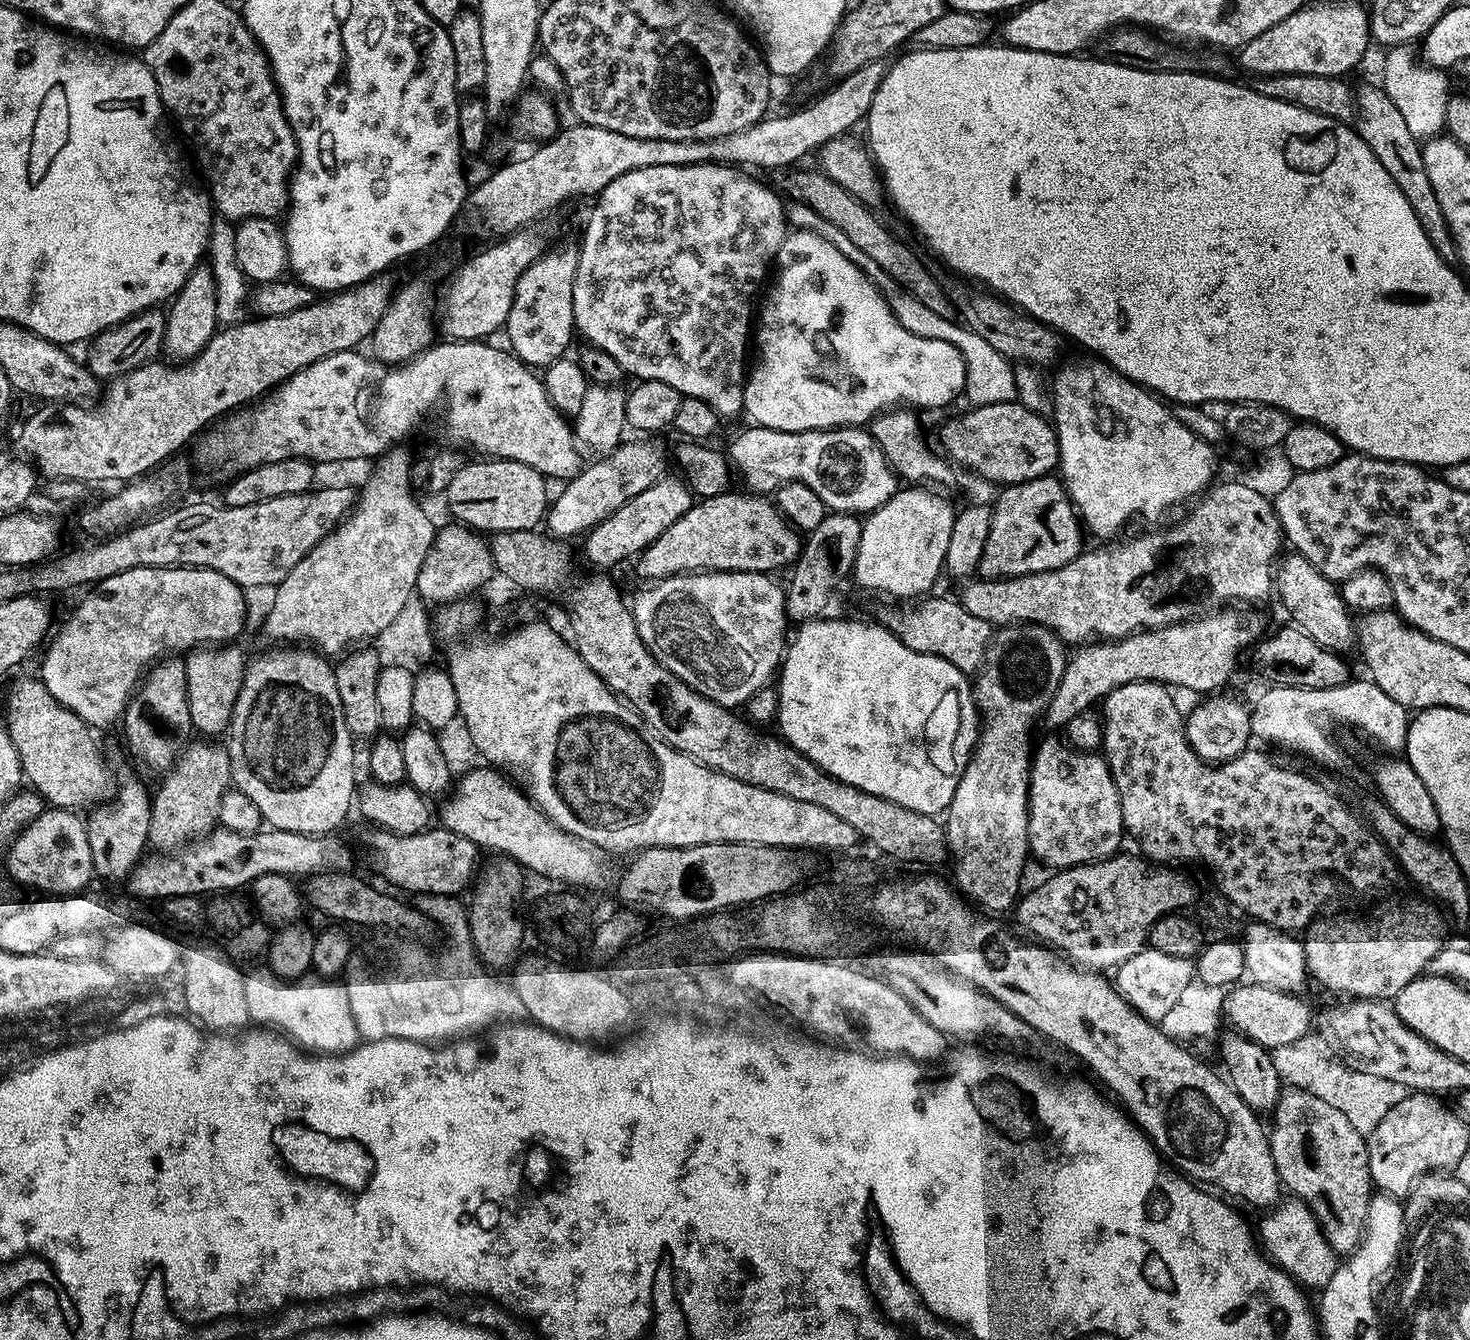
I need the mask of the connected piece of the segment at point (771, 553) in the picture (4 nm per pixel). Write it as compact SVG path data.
M729 490L718 494L717 496L706 496L697 499L690 510L686 510L686 514L682 514L682 518L678 518L678 522L674 522L674 526L670 526L670 530L666 530L656 539L649 548L644 549L635 561L636 572L640 576L645 576L645 581L655 582L664 580L668 576L679 576L682 572L767 572L776 574L779 568L787 569L789 566L796 563L796 559L800 557L800 549L802 547L801 533L789 524L788 519L780 513L779 508L767 495L764 494L749 494L747 491Z

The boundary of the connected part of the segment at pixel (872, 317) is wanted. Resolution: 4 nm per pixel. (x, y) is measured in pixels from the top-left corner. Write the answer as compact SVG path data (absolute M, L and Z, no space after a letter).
M792 230L785 235L780 252L775 258L774 280L776 285L768 292L764 305L758 308L758 323L754 332L760 335L760 345L755 345L756 369L747 373L744 381L744 412L749 416L753 425L787 432L801 432L802 430L822 430L823 428L855 428L867 425L879 413L891 409L893 406L908 405L913 409L944 408L952 404L964 391L966 378L966 362L962 354L950 342L931 340L910 334L893 314L892 307L886 296L872 285L872 280L839 248L831 244L824 236L819 236L816 230Z

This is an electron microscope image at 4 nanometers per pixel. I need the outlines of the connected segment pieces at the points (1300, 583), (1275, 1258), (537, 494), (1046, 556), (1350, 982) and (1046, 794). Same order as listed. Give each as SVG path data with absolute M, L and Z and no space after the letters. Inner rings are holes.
M1295 550L1279 557L1274 568L1274 592L1280 595L1280 604L1288 611L1293 625L1301 628L1318 646L1326 646L1326 650L1348 654L1356 644L1356 629L1353 613L1342 602L1337 581L1326 578L1322 570L1314 567L1314 562L1306 562L1302 553Z
M1284 1198L1265 1216L1268 1217L1261 1222L1260 1228L1258 1224L1258 1244L1267 1259L1305 1289L1324 1289L1330 1278L1334 1278L1338 1254L1333 1250L1332 1241L1328 1239L1316 1213L1305 1200Z
M480 458L477 464L465 463L462 470L458 470L451 479L446 491L448 508L453 512L459 523L481 533L495 534L497 532L513 532L514 530L535 529L536 524L545 519L550 507L550 495L548 496L549 481L541 472L526 466L522 462L513 460L497 460L495 458Z
M1055 475L1034 478L1030 482L1010 484L1003 489L1000 501L992 508L990 522L990 538L986 538L986 550L982 550L982 558L978 569L979 575L985 580L1009 580L1011 576L1038 574L1046 570L1058 570L1066 566L1082 551L1080 532L1082 521L1077 513L1068 491L1064 489L1063 480Z
M1428 904L1421 906L1420 916L1411 916L1408 912L1395 916L1388 912L1385 916L1336 916L1333 920L1313 920L1306 929L1308 937L1302 940L1309 977L1332 992L1345 992L1343 995L1348 998L1395 1001L1402 986L1410 986L1410 982L1425 975L1430 958L1445 947L1445 913Z
M1048 734L1048 737L1040 744L1040 749L1035 749L1032 756L1032 770L1028 777L1028 851L1033 857L1036 856L1044 864L1049 864L1049 869L1059 870L1062 868L1073 868L1079 864L1095 864L1098 860L1107 860L1121 851L1120 843L1126 840L1126 829L1122 818L1122 802L1118 798L1118 786L1112 777L1112 771L1108 768L1108 761L1100 754L1085 754L1077 750L1071 744L1060 740L1056 734Z

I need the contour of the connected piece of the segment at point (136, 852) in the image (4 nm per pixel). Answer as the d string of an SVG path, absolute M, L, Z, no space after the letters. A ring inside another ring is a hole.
M132 780L125 788L117 787L111 800L91 809L86 827L92 867L97 877L123 881L145 855L150 830L152 796L138 781Z

